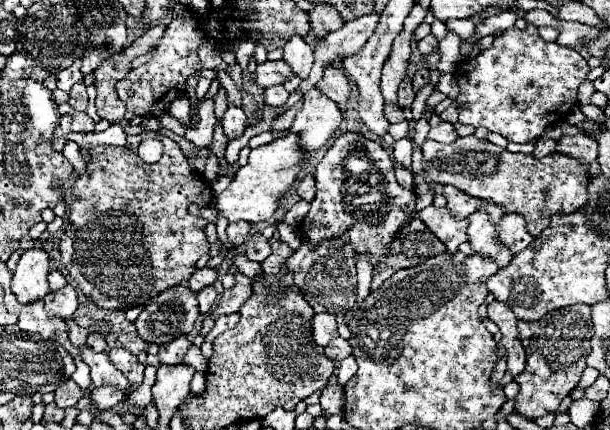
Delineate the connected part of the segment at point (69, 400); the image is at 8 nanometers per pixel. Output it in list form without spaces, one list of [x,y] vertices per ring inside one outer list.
[[[68,378],[68,380],[64,380],[58,388],[56,388],[56,404],[60,406],[60,408],[70,408],[70,406],[74,406],[82,396],[88,396],[90,394],[90,390],[92,388],[86,388],[84,392],[82,392],[82,388],[72,380],[72,378]]]

